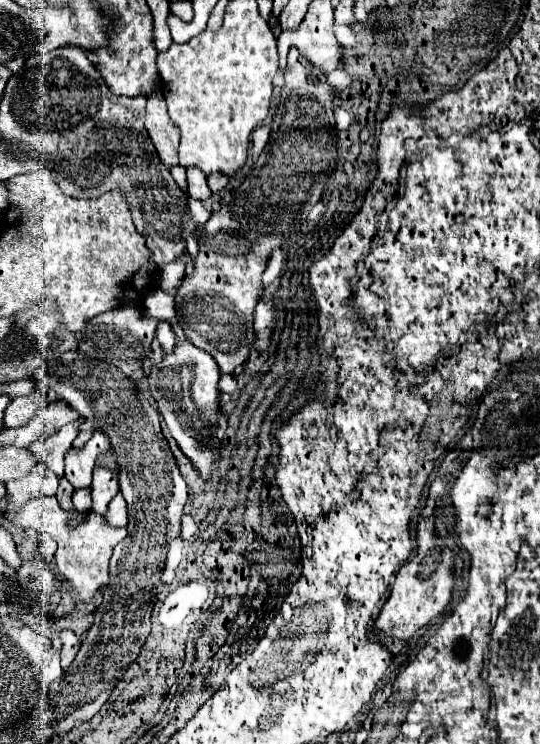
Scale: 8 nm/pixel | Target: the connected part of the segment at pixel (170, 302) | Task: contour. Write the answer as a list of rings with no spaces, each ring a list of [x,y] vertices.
[[[155,289],[152,294],[150,293],[150,301],[145,301],[143,304],[144,309],[150,316],[158,320],[166,320],[172,324],[179,322],[176,315],[175,298],[162,289]]]

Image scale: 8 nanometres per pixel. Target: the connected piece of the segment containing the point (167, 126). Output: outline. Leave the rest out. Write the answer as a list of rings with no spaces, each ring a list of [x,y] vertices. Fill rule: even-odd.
[[[155,90],[147,98],[149,100],[147,100],[147,114],[145,114],[145,130],[153,140],[161,162],[171,170],[177,164],[179,130],[167,114],[167,106],[161,90]]]

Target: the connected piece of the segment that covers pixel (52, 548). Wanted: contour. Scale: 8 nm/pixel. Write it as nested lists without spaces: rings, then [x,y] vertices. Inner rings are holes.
[[[50,536],[41,537],[39,544],[39,553],[45,559],[45,561],[50,562],[53,560],[56,549],[57,543]]]

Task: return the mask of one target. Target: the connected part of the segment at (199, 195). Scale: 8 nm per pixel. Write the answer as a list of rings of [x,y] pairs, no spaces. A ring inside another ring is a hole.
[[[191,170],[187,172],[187,182],[189,182],[189,190],[187,194],[195,200],[204,200],[211,198],[211,190],[207,186],[207,178],[203,178],[203,174],[199,174],[199,170]]]

